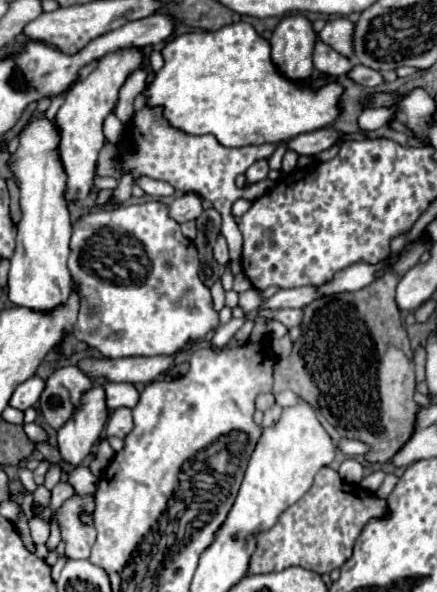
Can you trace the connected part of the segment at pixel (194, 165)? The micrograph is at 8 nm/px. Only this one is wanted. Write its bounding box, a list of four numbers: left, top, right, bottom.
[116,106,276,262]

